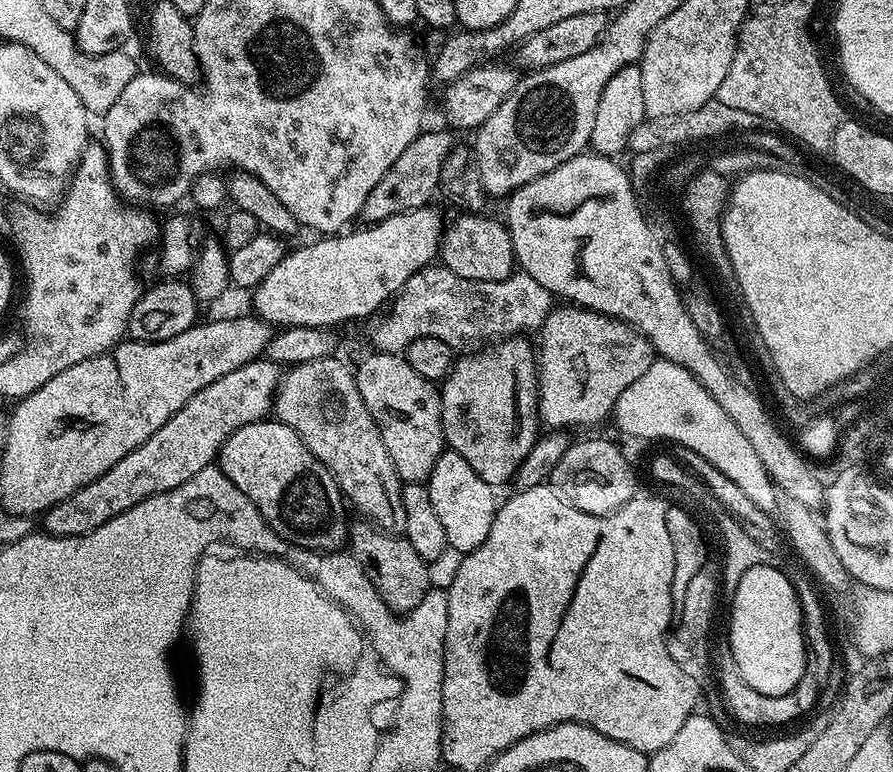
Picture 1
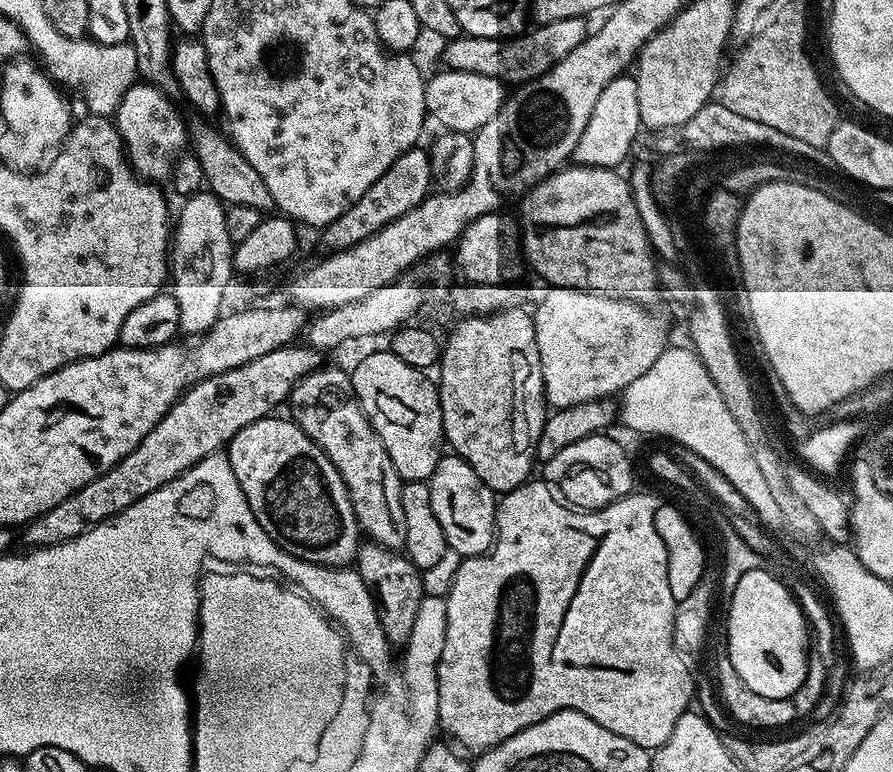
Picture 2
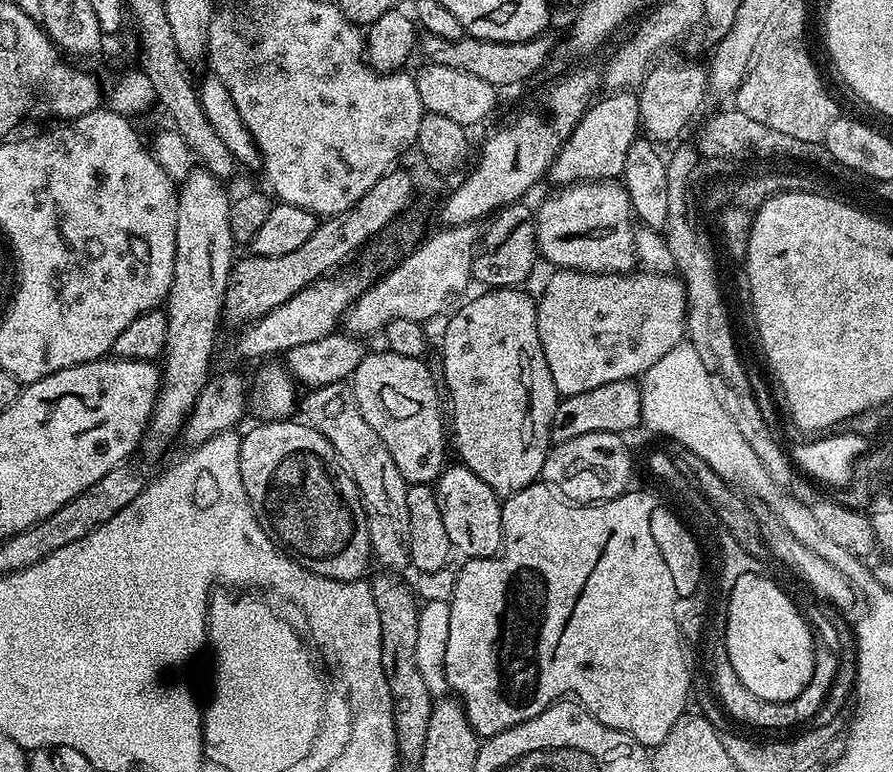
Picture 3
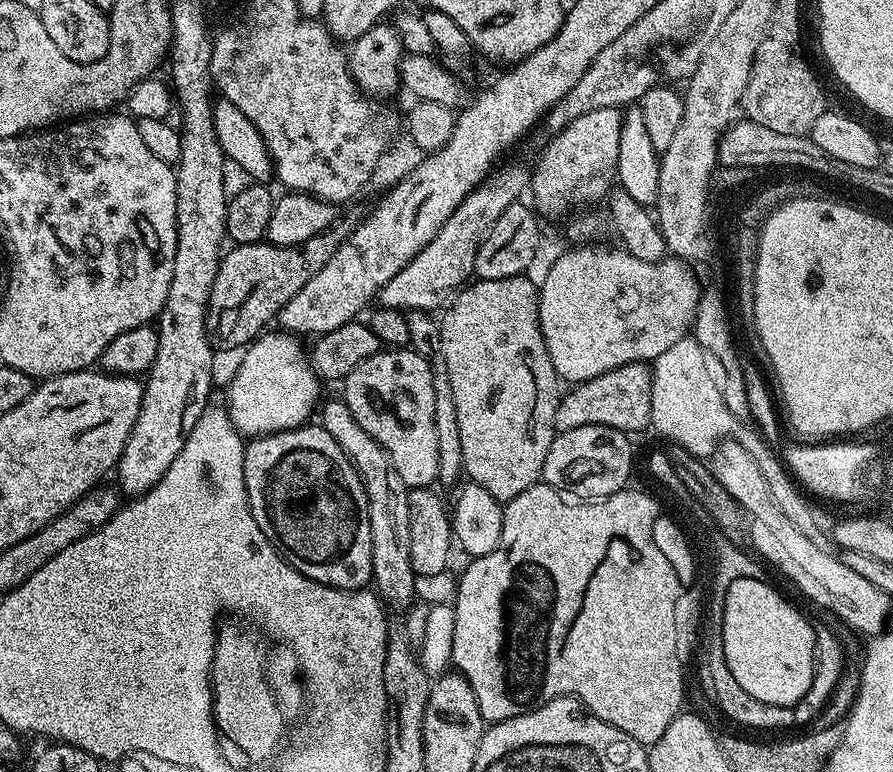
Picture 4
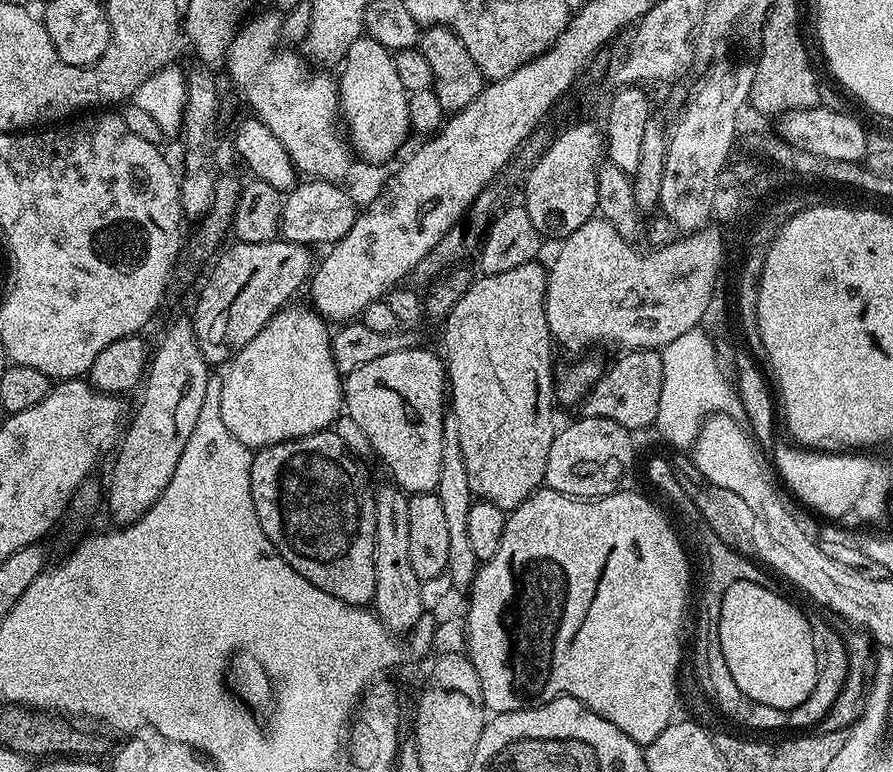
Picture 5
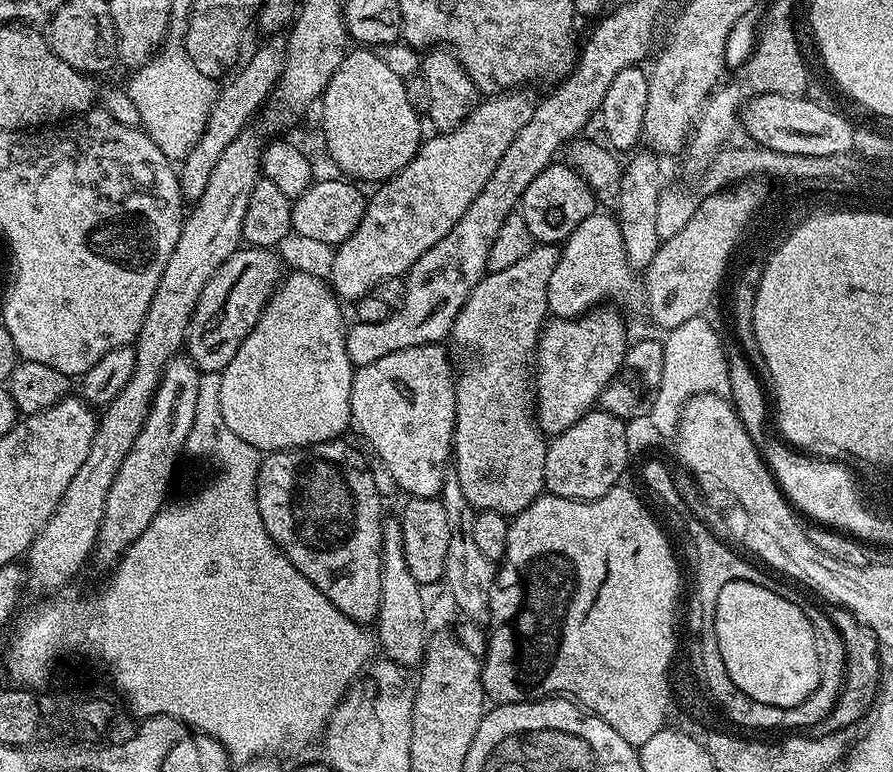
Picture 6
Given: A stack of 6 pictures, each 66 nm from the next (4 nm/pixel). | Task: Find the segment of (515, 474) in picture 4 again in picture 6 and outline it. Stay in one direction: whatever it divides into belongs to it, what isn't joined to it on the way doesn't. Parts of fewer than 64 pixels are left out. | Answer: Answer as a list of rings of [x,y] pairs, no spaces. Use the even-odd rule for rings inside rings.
[[[537,243],[518,262],[506,270],[488,272],[474,286],[470,298],[456,315],[450,333],[458,347],[464,351],[464,365],[459,365],[456,382],[456,429],[452,435],[454,473],[476,512],[497,512],[509,518],[517,516],[544,492],[546,450],[549,441],[536,422],[536,390],[534,387],[534,361],[540,330],[549,319],[546,290],[550,274],[558,266],[560,248],[555,244]]]

